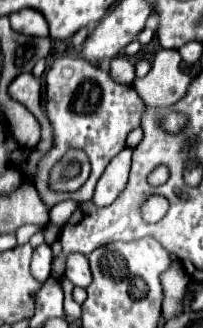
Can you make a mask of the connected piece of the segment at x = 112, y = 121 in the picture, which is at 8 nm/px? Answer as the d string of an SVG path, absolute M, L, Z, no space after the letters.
M64 55L53 61L49 71L45 73L45 99L43 99L45 113L53 127L53 143L67 143L69 147L83 149L89 155L91 161L91 177L85 181L81 189L75 193L55 193L47 187L47 177L43 175L43 165L39 169L37 165L37 179L35 189L41 197L41 201L51 209L59 201L75 199L79 203L89 201L93 197L93 189L105 171L107 163L125 149L125 137L131 129L139 127L143 101L139 99L137 91L131 85L119 85L111 79L109 71L105 67L93 67L91 63L85 63L85 59Z

